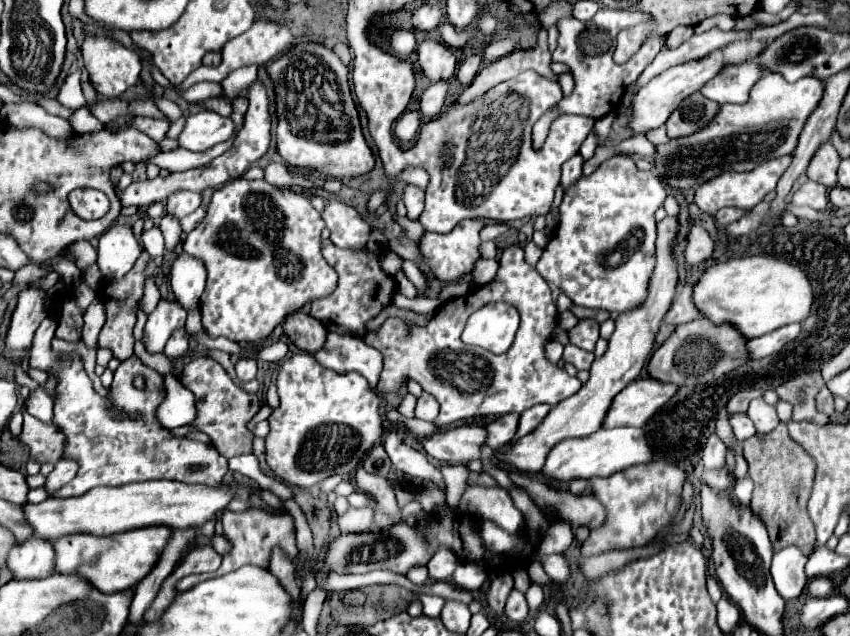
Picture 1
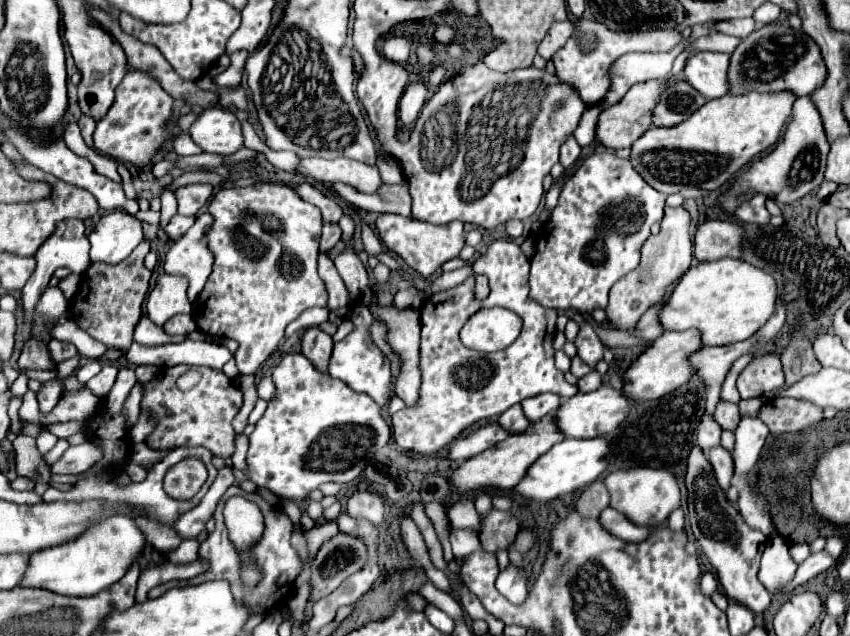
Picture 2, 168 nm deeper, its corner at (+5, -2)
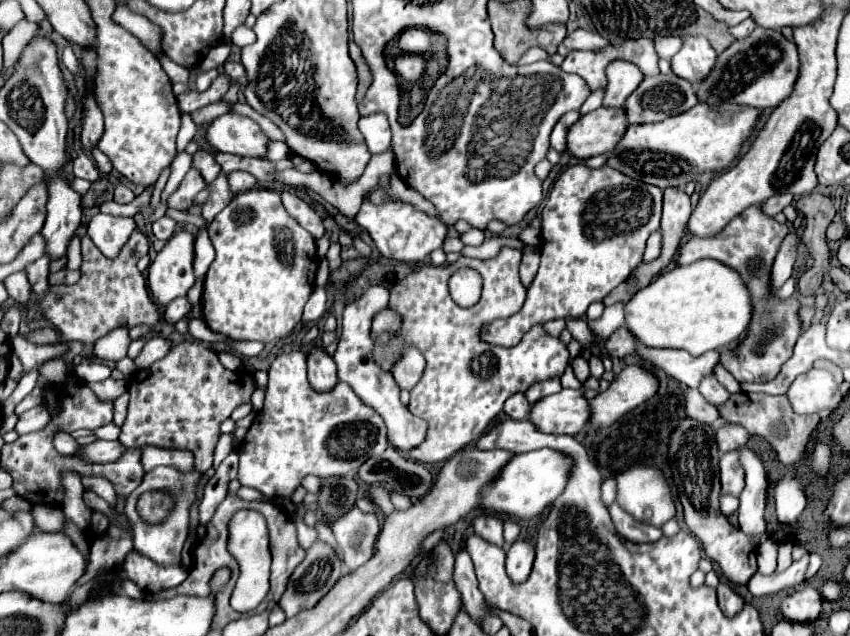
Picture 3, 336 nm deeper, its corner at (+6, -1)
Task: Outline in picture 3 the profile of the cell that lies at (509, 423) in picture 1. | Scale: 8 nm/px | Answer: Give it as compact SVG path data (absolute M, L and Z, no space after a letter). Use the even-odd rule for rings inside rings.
M513 395L513 397L509 397L505 401L505 409L503 411L515 421L523 421L523 419L529 419L531 407L529 407L525 395Z

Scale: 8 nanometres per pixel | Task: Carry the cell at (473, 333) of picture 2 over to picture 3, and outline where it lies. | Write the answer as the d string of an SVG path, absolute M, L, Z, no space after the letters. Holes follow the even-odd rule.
M585 163L567 167L561 177L555 181L549 199L541 211L543 227L541 227L541 265L527 289L527 301L523 309L509 319L497 319L485 325L479 333L481 341L513 347L521 341L521 337L539 321L551 319L579 319L585 315L587 307L595 301L603 301L619 283L623 283L629 273L643 261L643 251L647 237L651 231L659 229L661 223L661 189L641 183L613 167L587 167Z

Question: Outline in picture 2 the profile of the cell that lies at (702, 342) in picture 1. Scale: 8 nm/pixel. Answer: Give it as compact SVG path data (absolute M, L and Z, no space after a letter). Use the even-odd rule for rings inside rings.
M686 330L686 332L664 332L658 340L654 340L624 372L622 380L622 392L632 400L632 402L646 402L646 400L656 400L672 392L674 388L686 384L692 378L688 356L702 348L698 340L698 332Z

